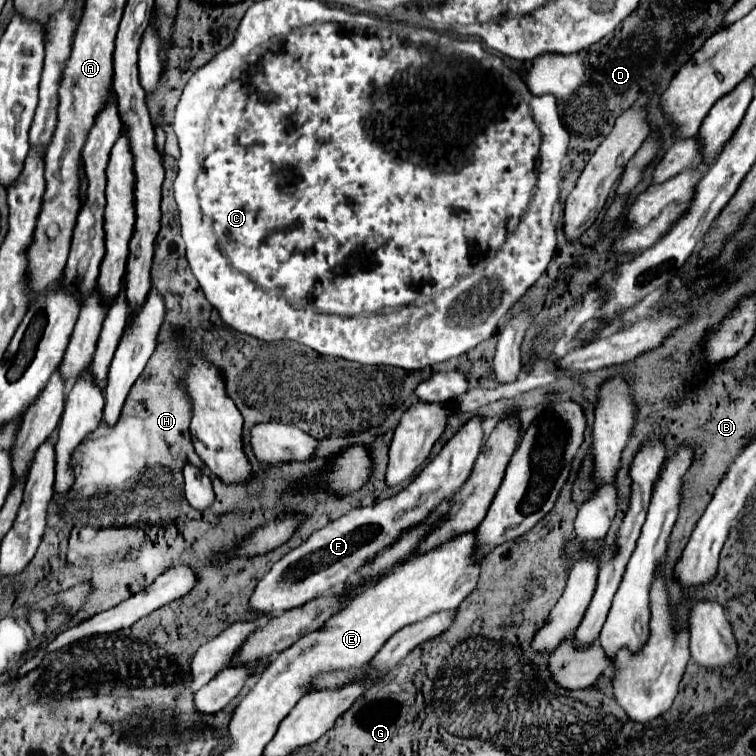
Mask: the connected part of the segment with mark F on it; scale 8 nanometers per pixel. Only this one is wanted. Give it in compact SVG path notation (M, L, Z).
M479 415L469 419L443 445L437 457L433 457L423 467L423 471L395 497L389 497L371 507L351 509L337 521L313 533L305 543L285 553L285 557L271 567L271 571L257 583L255 591L251 593L249 597L251 613L259 615L259 613L289 611L309 603L315 597L327 597L327 593L339 591L347 581L353 581L359 569L363 569L363 565L367 565L367 561L371 561L375 553L395 543L405 529L425 521L435 507L449 501L451 495L455 495L461 489L483 447L485 431L481 423L483 417Z

